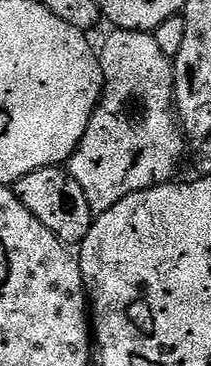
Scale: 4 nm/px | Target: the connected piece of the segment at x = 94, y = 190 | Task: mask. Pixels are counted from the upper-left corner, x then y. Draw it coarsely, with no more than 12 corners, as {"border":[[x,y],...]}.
{"border":[[148,31],[99,47],[105,88],[67,164],[95,213],[185,155]]}

